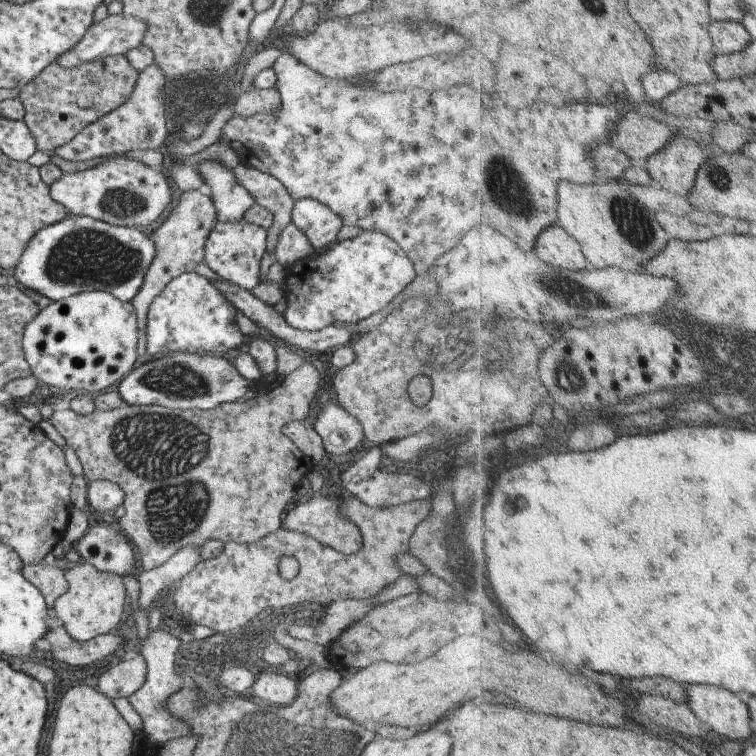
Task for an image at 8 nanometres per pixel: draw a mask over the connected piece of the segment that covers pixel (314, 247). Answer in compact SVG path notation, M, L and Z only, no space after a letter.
M300 198L294 201L290 210L290 222L307 237L311 247L306 257L297 260L307 262L301 268L301 274L293 276L293 266L283 266L282 290L287 302L283 317L290 327L303 331L318 331L335 322L343 322L343 324L359 322L396 297L417 275L412 262L399 245L383 233L364 231L352 239L337 236L342 226L341 219L314 198Z

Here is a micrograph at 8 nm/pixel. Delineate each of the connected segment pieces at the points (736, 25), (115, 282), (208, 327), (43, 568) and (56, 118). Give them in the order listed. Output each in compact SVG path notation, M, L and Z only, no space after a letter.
M716 20L710 31L719 55L741 52L753 42L752 34L743 22Z
M67 214L60 221L44 226L31 235L8 275L15 285L51 302L61 301L81 291L105 291L120 301L130 302L142 285L145 271L154 259L154 252L151 239L141 229L110 225L90 216Z
M183 273L170 280L148 306L145 334L146 352L189 353L215 355L222 353L231 360L237 372L246 380L260 376L258 366L248 354L233 352L243 338L235 317L238 310L205 278L197 273Z
M40 563L22 565L20 571L23 578L43 595L47 608L52 608L55 599L67 590L64 571L60 569L58 563L51 566Z
M121 55L89 61L72 69L61 68L57 63L47 66L17 90L24 108L22 120L33 135L36 150L53 152L85 125L121 106L131 94L137 77L138 72Z

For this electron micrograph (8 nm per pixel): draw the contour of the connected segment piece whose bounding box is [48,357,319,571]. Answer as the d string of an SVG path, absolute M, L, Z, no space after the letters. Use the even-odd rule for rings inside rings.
M304 357L303 364L299 366L297 371L278 377L272 386L267 386L263 390L261 388L259 390L247 389L246 394L241 399L217 405L208 411L168 409L161 405L123 404L121 407L108 411L95 409L86 415L77 414L70 408L60 411L55 410L48 418L48 421L59 432L59 436L65 440L65 445L71 448L73 454L77 456L77 460L82 466L83 477L87 482L109 481L115 483L123 491L122 508L124 508L124 514L117 519L117 527L135 551L136 563L141 569L149 571L163 564L170 556L173 556L187 544L201 547L206 540L220 540L224 544L226 542L251 543L274 533L280 528L282 515L290 504L297 500L294 492L296 482L305 478L305 475L312 470L313 466L295 444L282 433L282 426L291 421L301 421L306 418L307 411L311 408L311 400L314 400L315 392L317 392L317 384L319 384L319 374L315 366L312 366L309 360Z

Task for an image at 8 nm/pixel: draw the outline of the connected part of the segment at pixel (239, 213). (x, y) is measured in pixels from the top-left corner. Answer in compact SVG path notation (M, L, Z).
M201 160L197 168L205 168L201 178L208 187L205 194L213 203L216 220L221 222L243 219L243 212L255 205L242 184L234 177L234 172L215 160Z

